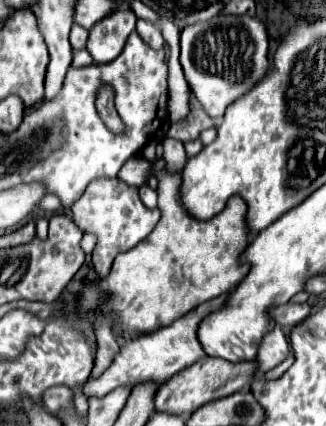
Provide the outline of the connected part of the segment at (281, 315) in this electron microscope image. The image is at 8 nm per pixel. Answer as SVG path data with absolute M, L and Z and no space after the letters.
M282 304L282 306L276 306L272 310L272 316L274 320L280 324L280 326L296 326L298 322L302 322L308 314L310 314L310 304Z

